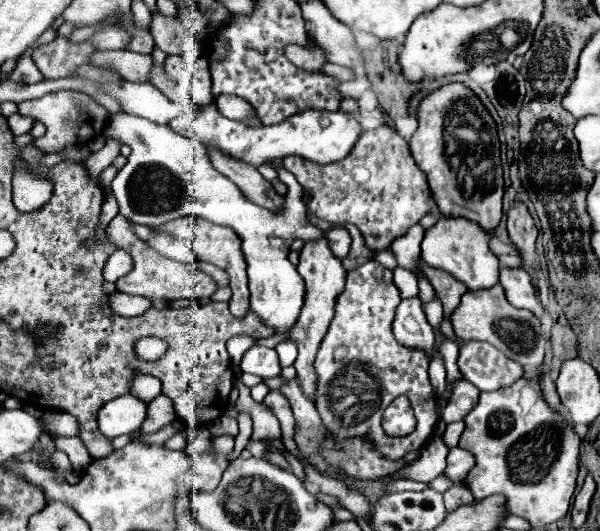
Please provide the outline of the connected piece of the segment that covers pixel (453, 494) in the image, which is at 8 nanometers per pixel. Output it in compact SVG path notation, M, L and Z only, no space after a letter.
M459 483L459 485L451 487L443 497L445 497L445 507L447 507L447 511L453 511L453 509L457 509L459 505L465 505L465 503L471 503L471 501L473 501L471 491L469 491L469 487L467 487L465 483Z

